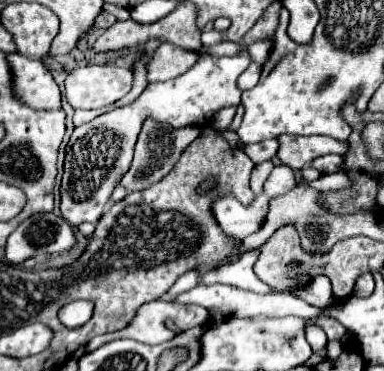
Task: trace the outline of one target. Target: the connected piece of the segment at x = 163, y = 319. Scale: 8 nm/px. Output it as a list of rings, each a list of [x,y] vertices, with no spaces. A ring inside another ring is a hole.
[[[151,301],[147,305],[141,305],[135,313],[135,317],[131,319],[131,323],[122,330],[106,333],[104,336],[96,336],[87,344],[85,353],[89,353],[99,348],[101,345],[113,341],[118,338],[118,332],[120,339],[128,338],[139,341],[147,345],[157,345],[173,339],[177,335],[177,331],[187,331],[195,325],[201,325],[207,321],[207,309],[199,307],[199,305],[181,305],[181,303],[165,303],[165,301]],[[181,313],[181,315],[179,315]],[[173,333],[173,337],[171,337]]]

